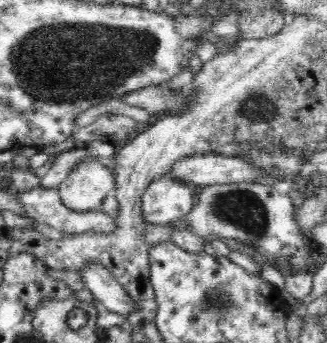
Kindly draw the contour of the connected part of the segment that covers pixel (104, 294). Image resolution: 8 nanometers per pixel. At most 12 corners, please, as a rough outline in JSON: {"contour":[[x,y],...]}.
{"contour":[[97,262],[80,275],[86,288],[110,312],[126,316],[137,303]]}

